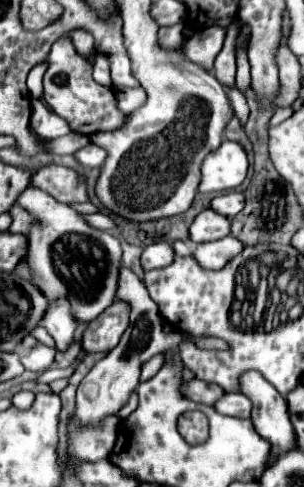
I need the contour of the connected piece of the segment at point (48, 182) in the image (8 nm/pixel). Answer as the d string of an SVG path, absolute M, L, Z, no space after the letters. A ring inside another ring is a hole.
M46 165L42 167L34 179L34 187L50 193L56 201L72 203L72 201L88 201L86 183L76 179L76 171L62 165Z

